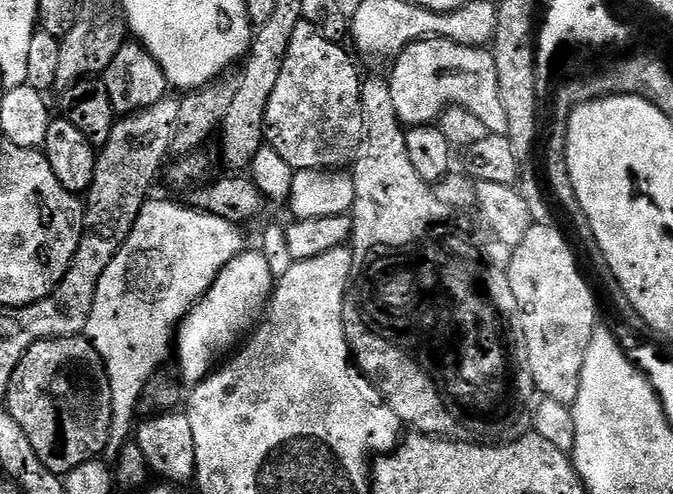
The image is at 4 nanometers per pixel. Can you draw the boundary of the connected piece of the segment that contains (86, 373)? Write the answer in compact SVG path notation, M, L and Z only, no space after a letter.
M83 335L34 342L14 370L12 385L8 387L6 411L18 426L22 426L22 430L26 430L26 438L30 438L34 454L38 454L38 458L42 458L45 466L56 476L63 478L78 466L103 457L112 429L112 395L102 358Z

